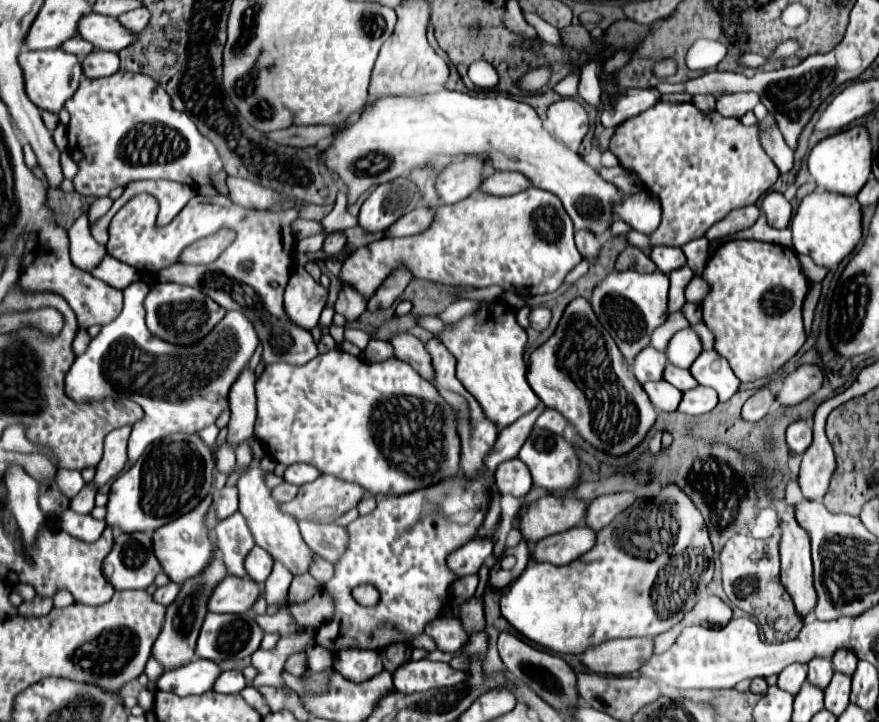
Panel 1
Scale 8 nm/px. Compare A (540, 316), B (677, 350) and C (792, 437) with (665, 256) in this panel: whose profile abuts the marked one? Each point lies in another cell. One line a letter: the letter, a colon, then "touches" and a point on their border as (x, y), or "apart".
A: apart
B: apart
C: apart

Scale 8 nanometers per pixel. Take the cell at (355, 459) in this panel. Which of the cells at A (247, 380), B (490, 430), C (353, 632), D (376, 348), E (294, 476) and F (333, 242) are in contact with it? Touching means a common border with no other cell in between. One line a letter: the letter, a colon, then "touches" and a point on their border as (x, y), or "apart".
A: touches (256, 408)
B: touches (456, 423)
C: touches (420, 488)
D: touches (376, 362)
E: touches (307, 464)
F: apart

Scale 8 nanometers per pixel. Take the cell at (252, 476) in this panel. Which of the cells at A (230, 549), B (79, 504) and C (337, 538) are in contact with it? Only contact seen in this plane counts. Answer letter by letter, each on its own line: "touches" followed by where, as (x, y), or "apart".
A: touches (247, 527)
B: apart
C: touches (304, 540)

